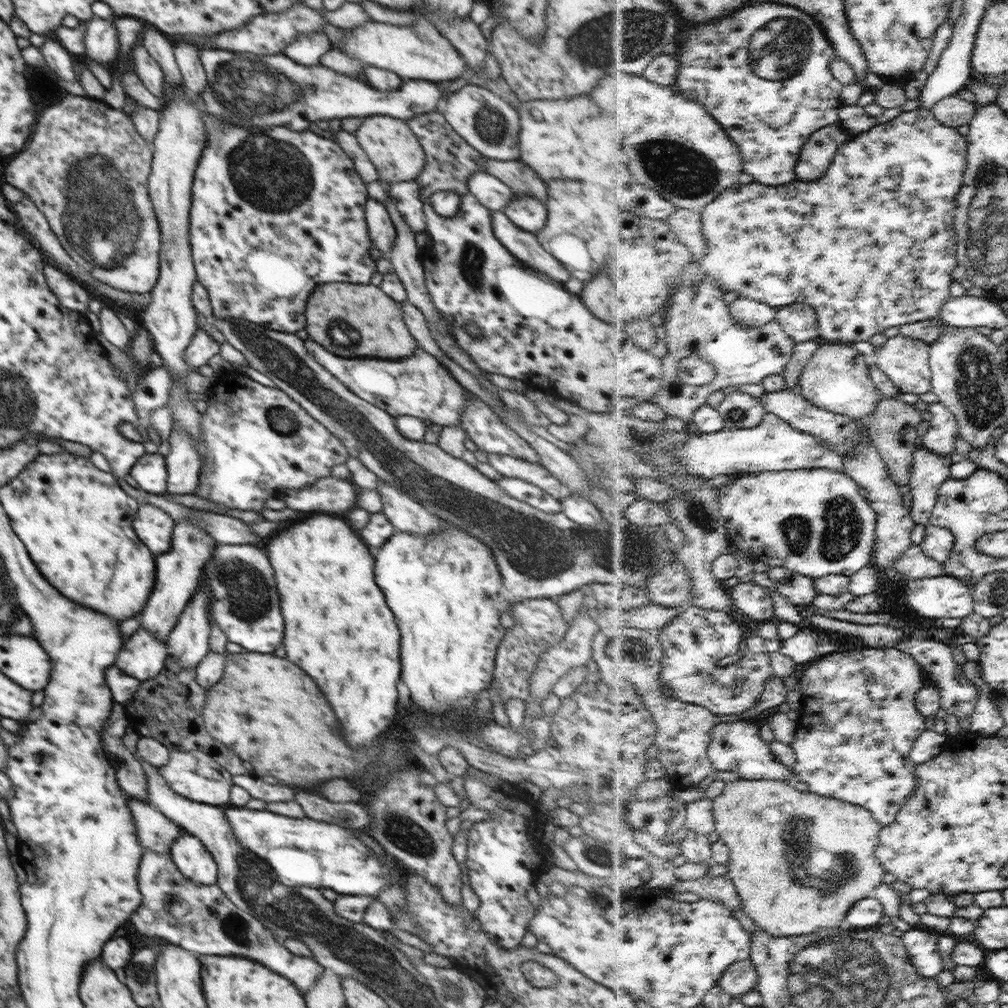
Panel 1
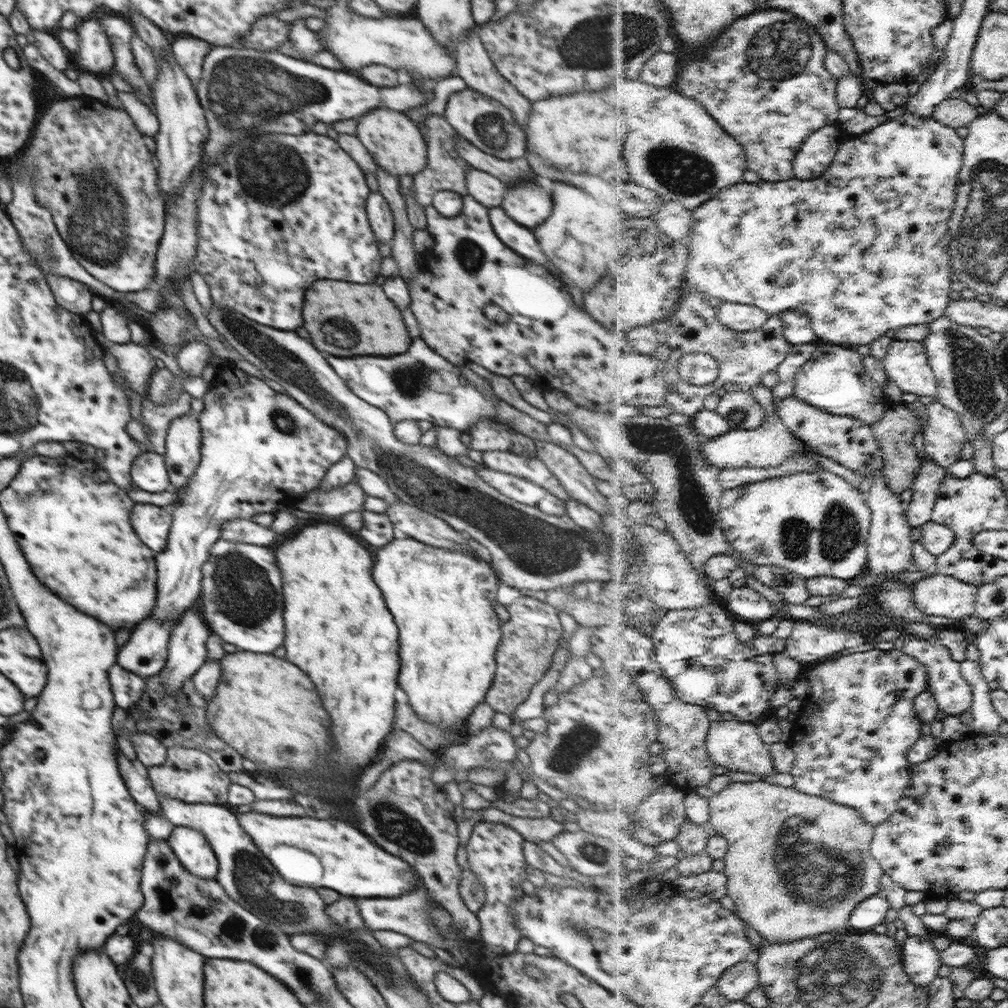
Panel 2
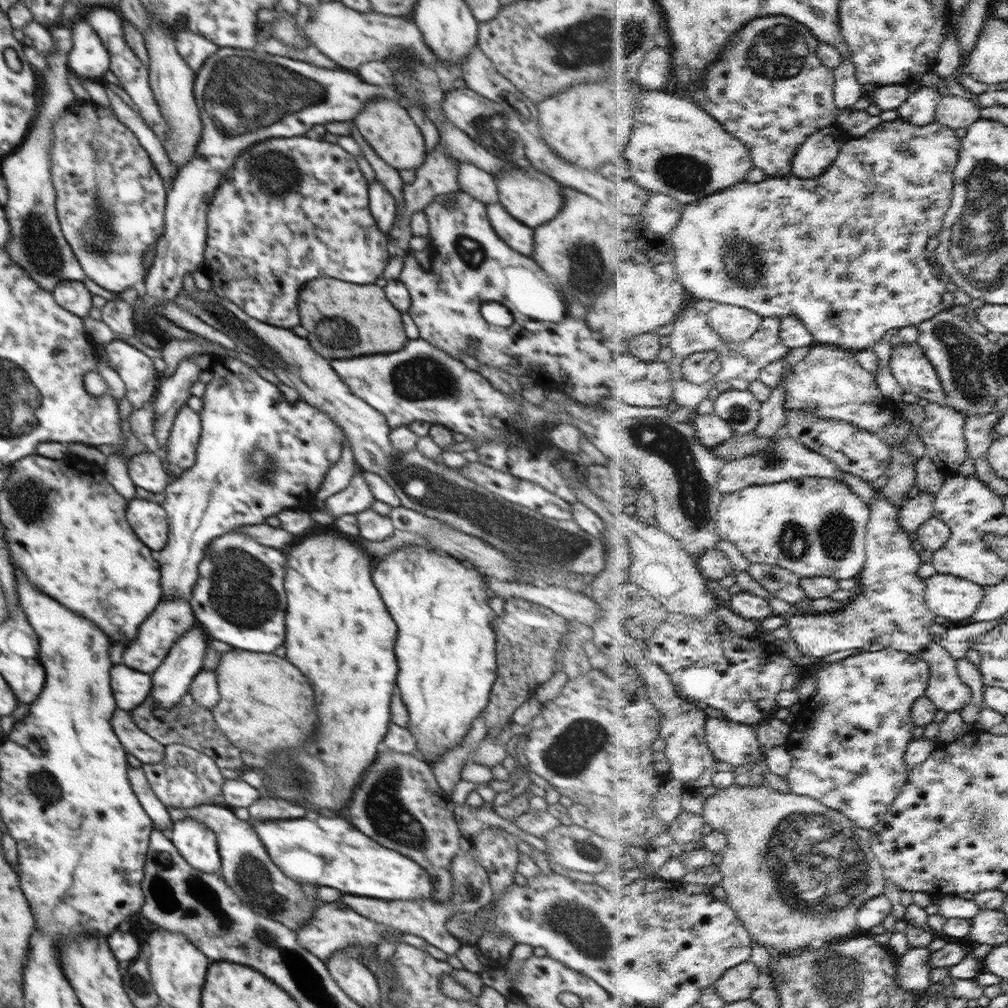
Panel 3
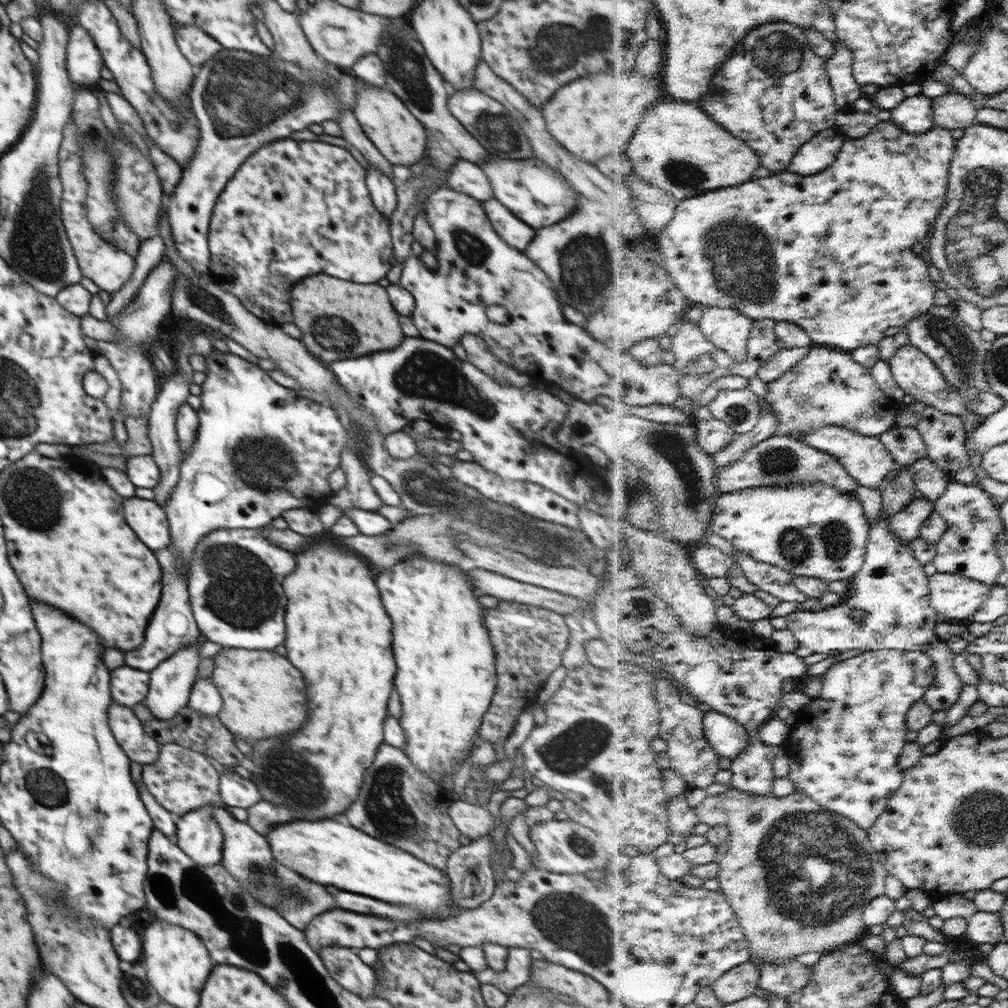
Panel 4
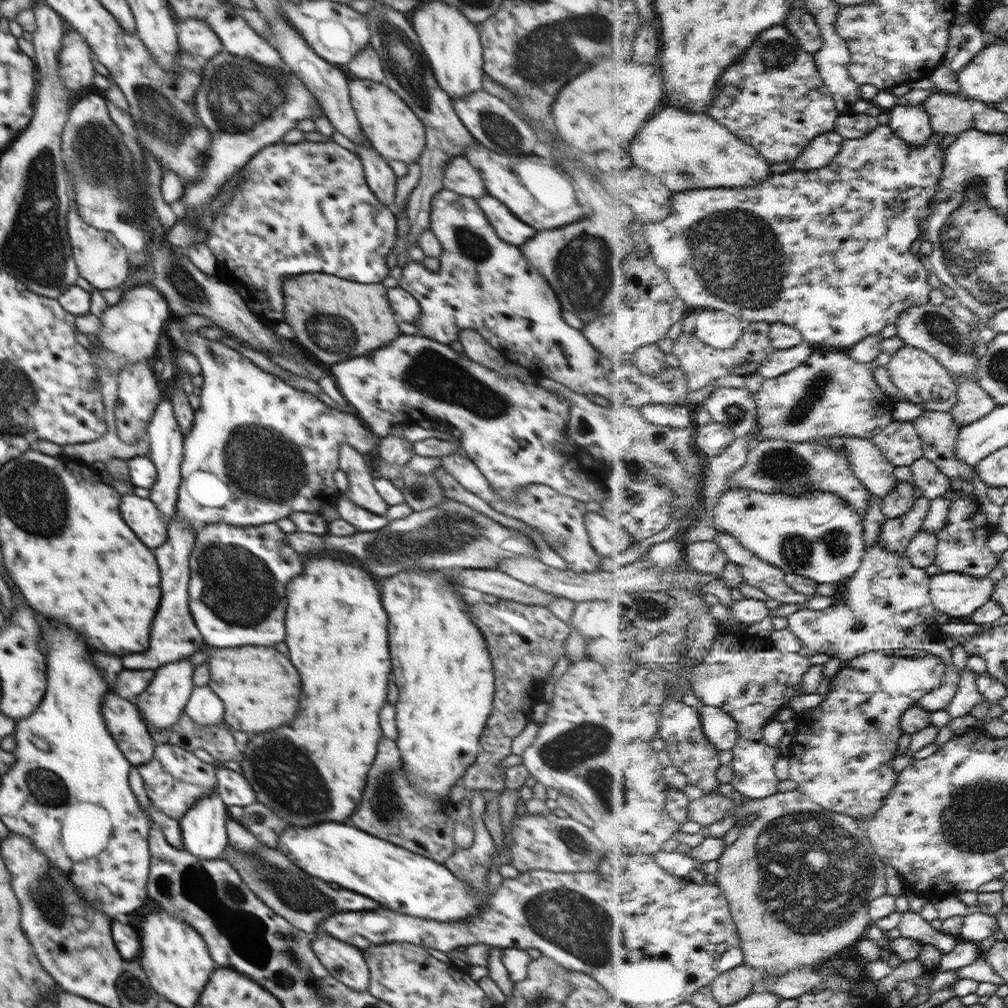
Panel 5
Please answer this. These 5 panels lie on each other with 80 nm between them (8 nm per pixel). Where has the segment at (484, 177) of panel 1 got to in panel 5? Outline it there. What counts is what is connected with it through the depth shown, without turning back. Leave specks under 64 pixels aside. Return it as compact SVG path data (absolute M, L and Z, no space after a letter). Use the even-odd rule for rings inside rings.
M464 156L454 157L443 166L443 188L474 199L488 193L477 170Z

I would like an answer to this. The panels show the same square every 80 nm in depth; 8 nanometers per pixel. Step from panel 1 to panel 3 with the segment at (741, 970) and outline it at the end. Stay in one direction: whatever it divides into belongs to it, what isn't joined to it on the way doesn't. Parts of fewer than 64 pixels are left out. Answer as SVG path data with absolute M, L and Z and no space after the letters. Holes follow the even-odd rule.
M743 962L727 973L717 983L718 991L724 1000L733 1003L752 999L752 994L759 988L761 968L754 962Z

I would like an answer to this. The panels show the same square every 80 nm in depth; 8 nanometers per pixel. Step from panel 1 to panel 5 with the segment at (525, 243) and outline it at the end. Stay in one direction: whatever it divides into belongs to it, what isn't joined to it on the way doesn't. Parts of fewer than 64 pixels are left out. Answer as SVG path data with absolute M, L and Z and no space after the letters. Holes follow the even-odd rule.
M484 193L484 196L480 196L475 201L500 240L519 248L526 240L530 240L537 234L534 228L516 218L503 202L489 193Z

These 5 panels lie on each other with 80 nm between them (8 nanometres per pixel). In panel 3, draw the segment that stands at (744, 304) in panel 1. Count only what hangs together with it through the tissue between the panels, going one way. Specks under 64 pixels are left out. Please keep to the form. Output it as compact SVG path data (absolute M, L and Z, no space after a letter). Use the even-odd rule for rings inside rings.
M717 303L709 311L710 326L729 342L751 340L764 320L764 316L745 306Z

